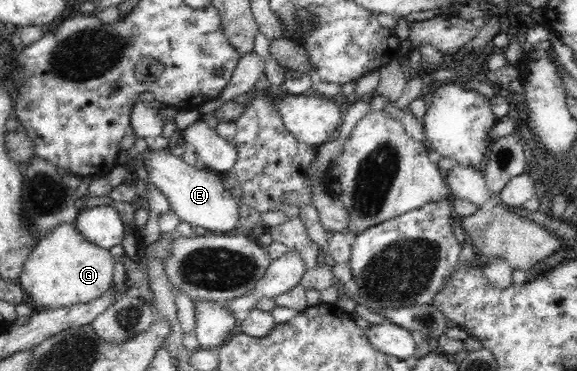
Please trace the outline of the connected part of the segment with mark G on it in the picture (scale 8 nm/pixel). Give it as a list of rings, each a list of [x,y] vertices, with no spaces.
[[[67,222],[55,226],[35,245],[18,282],[34,309],[58,308],[72,304],[86,304],[102,296],[112,286],[116,251],[92,244],[78,232],[78,225]]]

